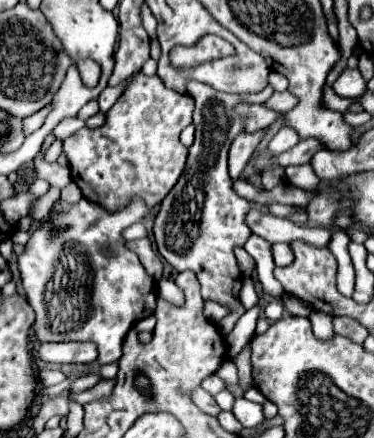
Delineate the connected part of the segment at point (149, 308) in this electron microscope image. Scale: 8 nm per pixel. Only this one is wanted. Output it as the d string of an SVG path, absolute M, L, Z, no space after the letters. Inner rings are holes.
M132 197L122 209L118 211L108 211L104 209L102 205L98 203L92 203L88 199L82 199L78 201L76 205L72 205L68 211L62 211L62 213L50 213L48 219L40 221L36 225L36 229L32 231L32 237L30 241L24 245L24 253L18 255L18 271L20 271L20 279L22 279L22 287L24 287L24 293L26 293L26 299L30 303L30 307L34 309L36 313L36 321L34 321L34 335L40 343L52 343L52 341L92 341L96 347L98 347L98 363L100 365L106 365L106 363L114 363L120 359L122 355L122 341L124 341L124 335L134 327L134 323L138 323L140 319L148 317L154 313L154 307L156 307L156 281L150 279L150 275L146 273L146 269L142 267L142 263L138 261L136 253L130 251L124 243L124 237L122 237L122 231L134 223L140 223L144 217L148 215L148 207L146 203L140 199L140 197ZM106 241L110 241L110 249L112 249L112 255L106 255Z

